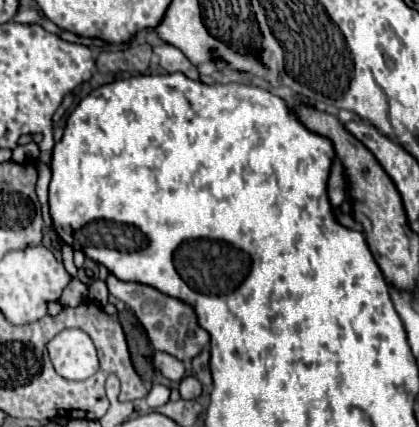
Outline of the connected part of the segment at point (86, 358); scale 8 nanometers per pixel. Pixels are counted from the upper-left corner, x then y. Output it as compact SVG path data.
M66 329L48 343L56 373L66 379L88 379L98 371L98 355L92 339L80 329Z

